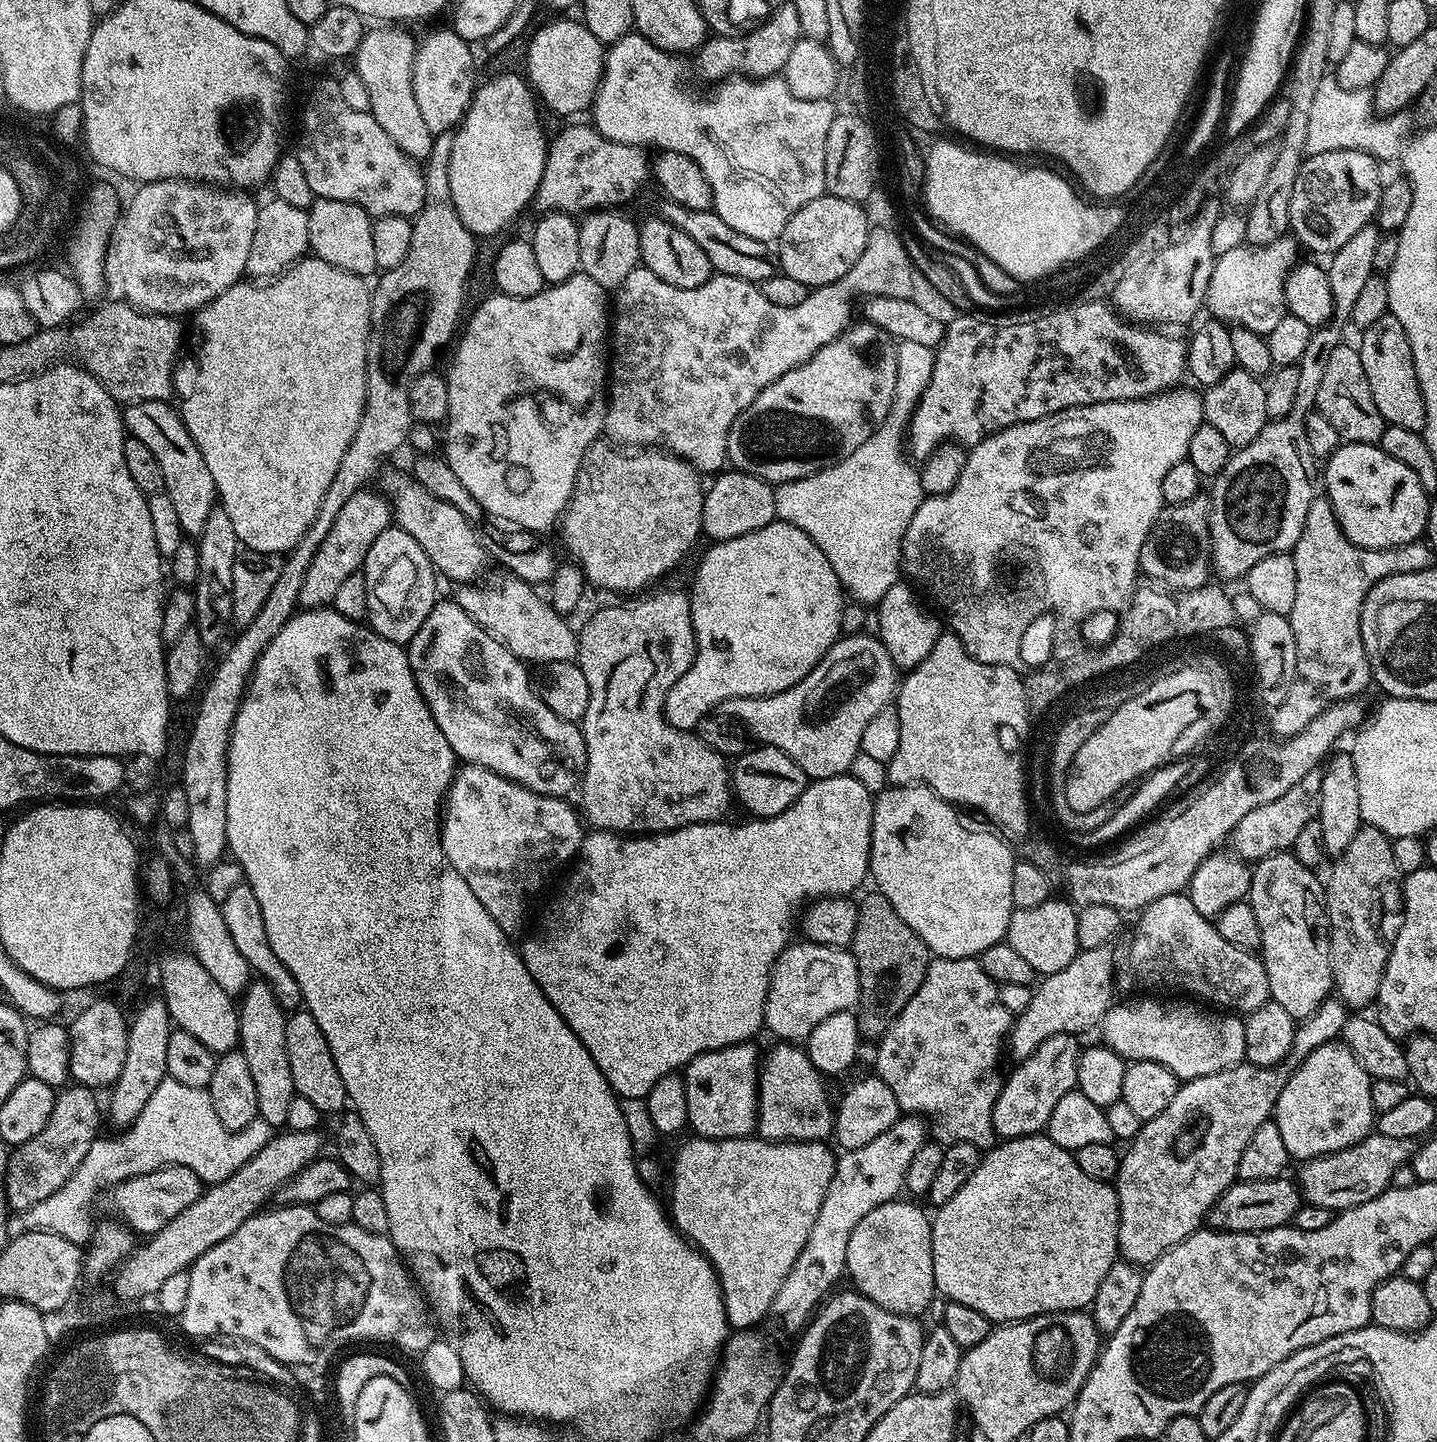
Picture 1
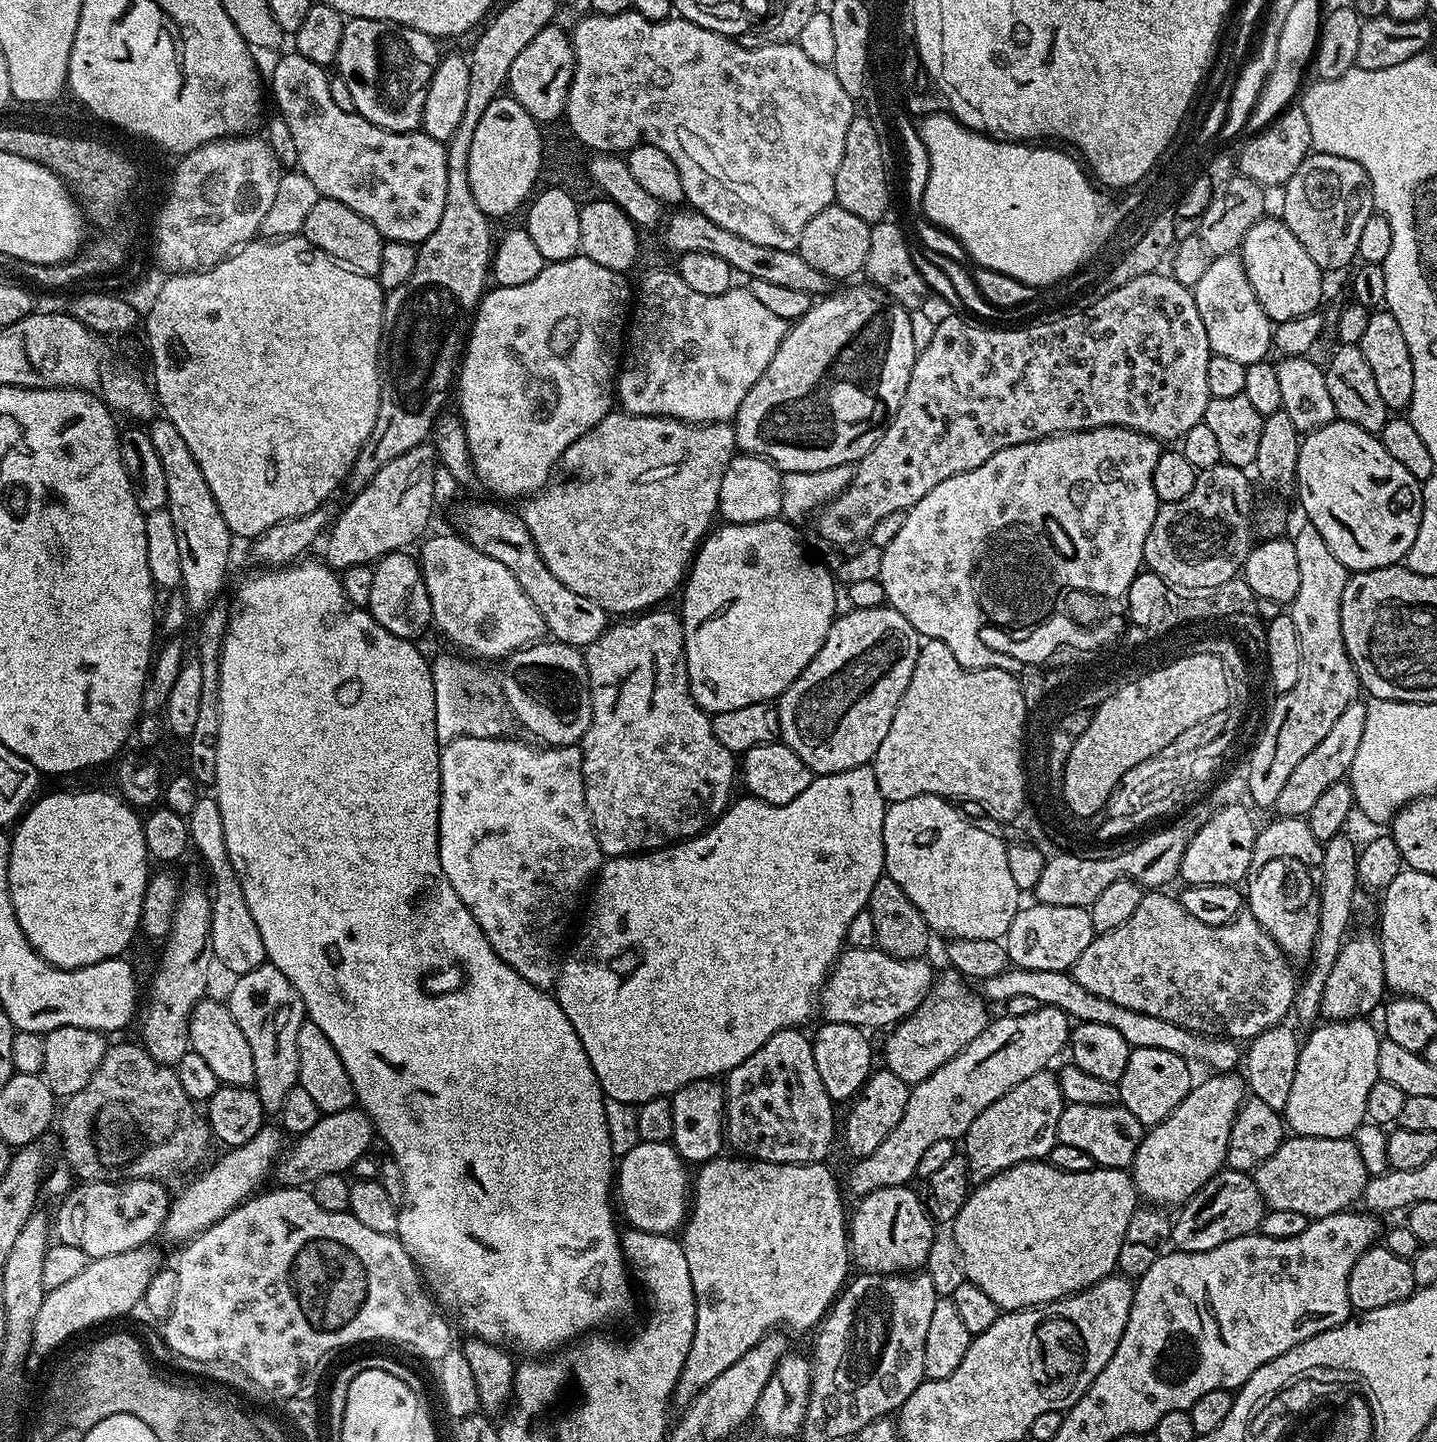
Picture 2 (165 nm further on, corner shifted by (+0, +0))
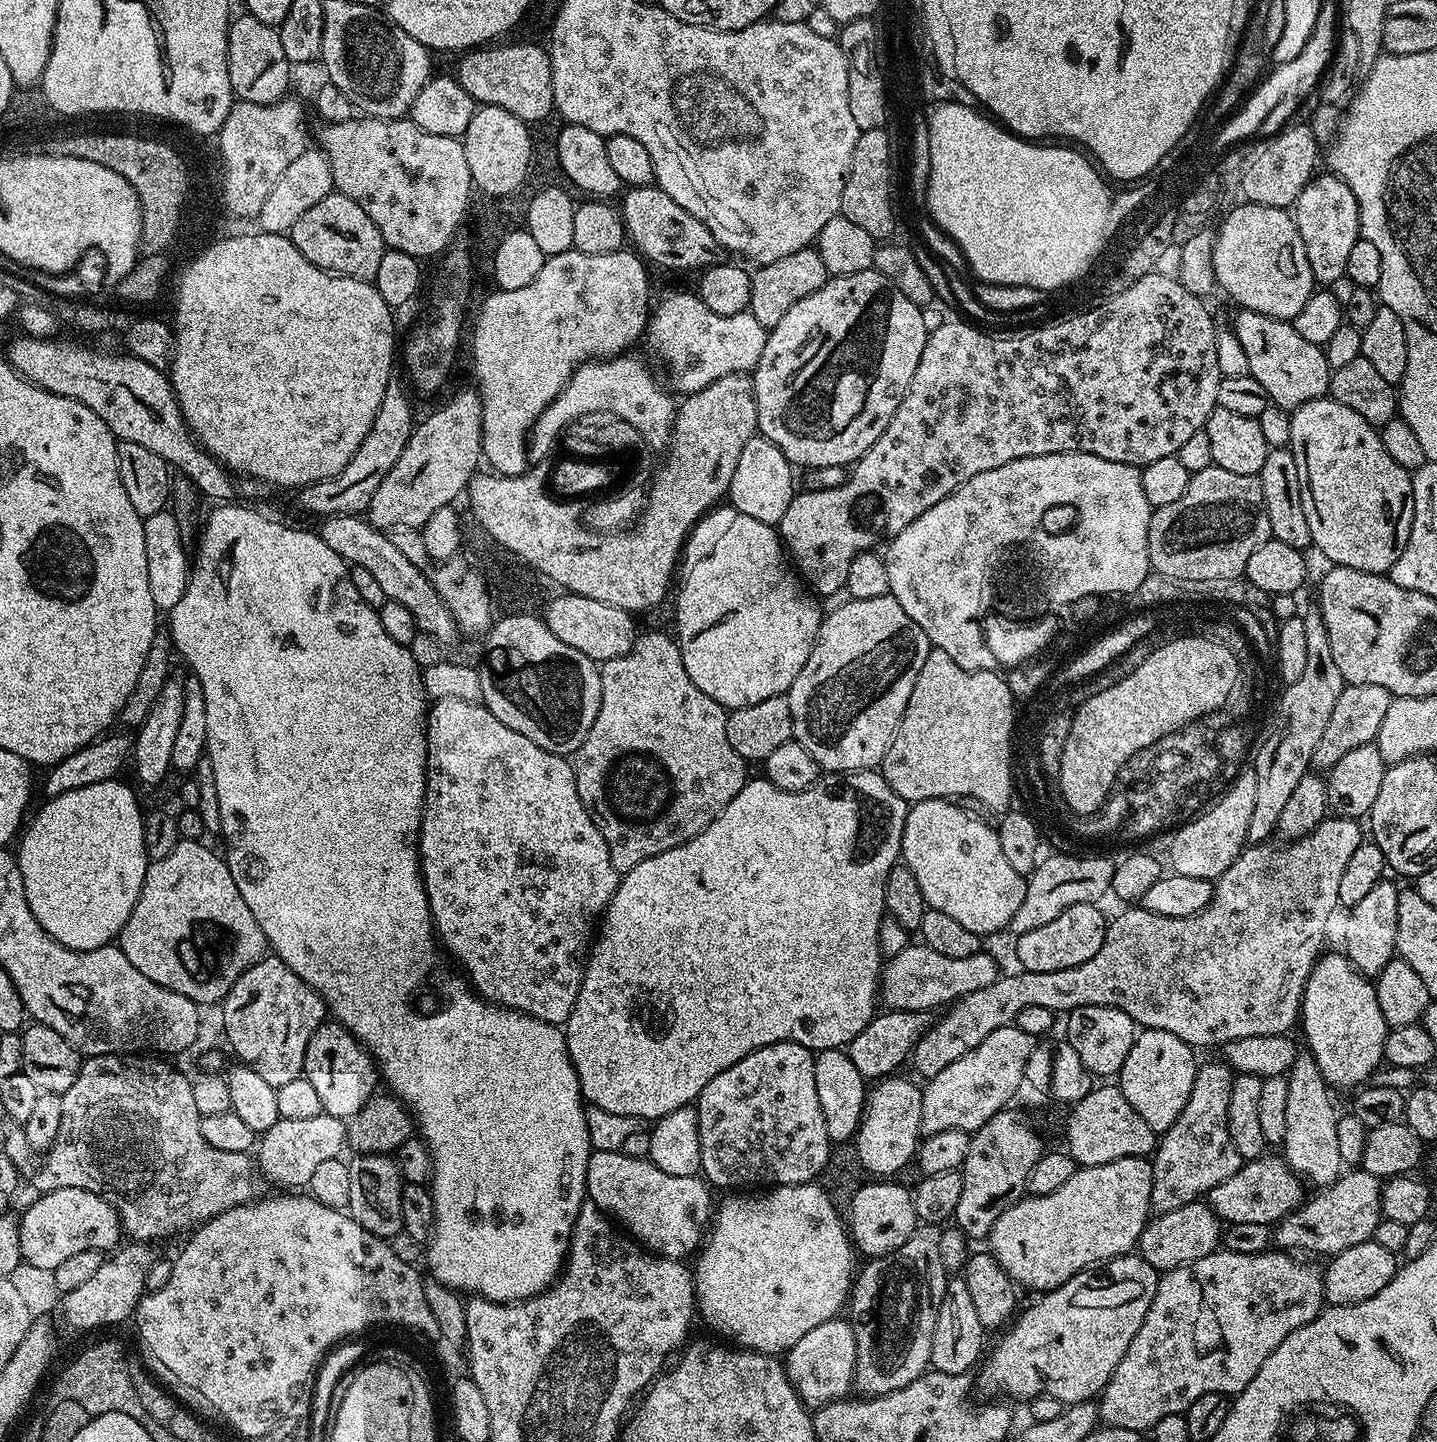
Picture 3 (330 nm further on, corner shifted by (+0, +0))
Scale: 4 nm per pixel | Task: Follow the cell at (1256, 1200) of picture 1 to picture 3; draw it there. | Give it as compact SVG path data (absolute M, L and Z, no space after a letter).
M1197 1202L1182 1206L1178 1210L1153 1215L1140 1235L1138 1254L1146 1262L1150 1262L1150 1266L1154 1266L1157 1272L1163 1274L1174 1270L1178 1266L1186 1266L1198 1258L1206 1258L1211 1252L1217 1251L1221 1244L1222 1221L1220 1217L1216 1215L1215 1210L1207 1202Z

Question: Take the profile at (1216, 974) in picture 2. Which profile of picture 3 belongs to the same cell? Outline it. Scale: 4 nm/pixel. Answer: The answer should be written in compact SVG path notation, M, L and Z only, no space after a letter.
M1332 814L1325 818L1314 831L1307 832L1298 840L1280 842L1284 844L1265 842L1245 847L1239 858L1230 866L1230 870L1226 870L1215 880L1212 897L1207 906L1193 916L1170 918L1162 914L1154 914L1142 906L1125 907L1128 909L1121 916L1111 917L1108 920L1108 929L1102 938L1102 946L1099 948L1098 954L1094 954L1094 958L1089 958L1087 962L1082 962L1082 966L1070 966L1070 970L1046 970L1045 972L1020 970L1017 971L1017 976L1001 975L990 986L986 986L982 990L974 990L974 994L966 994L960 1000L955 1001L945 1011L949 1012L941 1020L939 1017L924 1031L922 1038L912 1050L911 1063L916 1063L917 1070L924 1075L924 1078L931 1078L934 1074L938 1074L938 1070L946 1070L946 1066L950 1066L950 1062L958 1062L958 1058L962 1058L962 1054L970 1054L970 1050L974 1050L974 1046L978 1046L978 1042L990 1038L990 1034L994 1030L1002 1030L1015 1025L1018 1010L1026 1010L1026 1006L1046 1006L1046 1010L1057 1014L1067 1014L1082 1006L1110 1006L1130 1014L1130 1018L1136 1021L1141 1029L1153 1028L1154 1030L1166 1030L1170 1034L1178 1034L1178 1038L1182 1038L1182 1042L1193 1045L1197 1049L1204 1048L1207 1044L1223 1046L1238 1038L1258 1038L1262 1034L1282 1036L1291 1033L1293 1031L1291 1029L1292 1023L1295 1020L1297 1023L1300 1016L1300 1003L1304 1001L1304 987L1308 981L1308 976L1325 947L1325 945L1323 946L1324 935L1328 932L1332 911L1337 911L1340 902L1338 898L1339 882L1350 862L1350 857L1354 855L1354 850L1358 850L1358 846L1362 842L1358 825L1360 824L1355 819Z

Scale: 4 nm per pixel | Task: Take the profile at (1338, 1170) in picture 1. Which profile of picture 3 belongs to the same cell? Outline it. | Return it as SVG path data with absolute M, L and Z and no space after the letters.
M1265 1154L1256 1160L1241 1163L1239 1170L1226 1178L1226 1182L1214 1186L1206 1193L1206 1202L1221 1221L1228 1224L1258 1222L1272 1226L1304 1203L1304 1188L1306 1189L1305 1181L1289 1168L1283 1158Z

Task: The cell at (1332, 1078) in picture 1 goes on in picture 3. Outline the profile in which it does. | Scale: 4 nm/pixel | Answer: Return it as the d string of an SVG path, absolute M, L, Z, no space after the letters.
M1325 951L1317 959L1304 987L1304 1001L1300 1003L1300 1016L1304 1020L1304 1036L1308 1039L1307 1051L1318 1062L1322 1078L1333 1089L1352 1088L1356 1090L1371 1081L1373 1072L1381 1067L1384 1060L1384 1043L1390 1031L1378 1007L1376 985L1369 977L1361 974L1344 955L1343 951Z

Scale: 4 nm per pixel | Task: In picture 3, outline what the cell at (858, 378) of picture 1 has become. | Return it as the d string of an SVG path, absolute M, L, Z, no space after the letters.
M875 270L831 277L821 288L814 290L814 294L810 294L810 298L802 298L802 302L790 306L790 310L786 310L782 322L778 322L778 326L774 326L769 331L766 350L762 350L762 358L758 358L755 369L751 373L754 398L758 406L756 427L759 435L774 442L774 446L778 446L778 450L782 450L782 454L786 454L786 458L793 466L800 467L801 464L804 470L855 464L860 457L866 454L866 450L870 450L870 446L874 446L874 442L878 442L882 430L886 430L890 418L894 418L894 414L910 386L910 378L914 378L914 370L918 370L918 358L922 358L922 350L928 341L926 322L922 322L920 309L921 305L910 302L910 298L906 298L906 294L899 292L885 276Z

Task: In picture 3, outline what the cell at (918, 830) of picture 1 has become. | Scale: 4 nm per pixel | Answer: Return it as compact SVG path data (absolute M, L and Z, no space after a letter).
M951 799L917 800L911 805L904 819L902 830L902 846L900 860L908 867L910 874L918 878L918 890L922 890L922 898L928 908L942 910L966 930L977 932L982 938L987 932L1000 932L1011 920L1018 917L1018 906L1022 906L1022 898L1026 898L1026 880L1013 870L1010 862L1006 862L1006 854L1002 854L1002 846L996 837L996 829L985 822L960 809L959 803Z

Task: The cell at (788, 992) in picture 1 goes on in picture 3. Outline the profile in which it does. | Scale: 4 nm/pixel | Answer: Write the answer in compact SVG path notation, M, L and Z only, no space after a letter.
M922 942L909 943L902 954L887 957L880 974L878 996L889 1009L898 1012L932 1012L939 1004L951 1005L974 990L982 990L998 978L996 960L987 950L970 954L968 958L946 958L930 950Z

